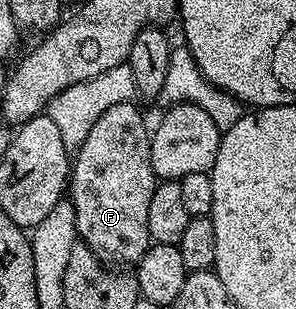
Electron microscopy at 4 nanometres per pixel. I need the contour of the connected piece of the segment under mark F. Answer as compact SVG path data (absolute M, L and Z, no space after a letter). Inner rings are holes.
M125 102L108 108L92 124L92 132L73 155L70 167L68 201L76 212L78 237L110 268L133 267L152 244L148 230L148 204L156 185L150 151L152 130L136 107L134 102Z

